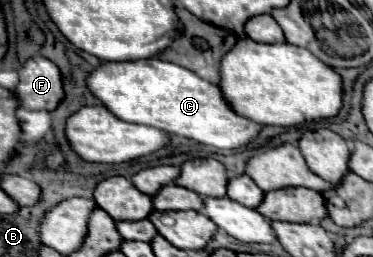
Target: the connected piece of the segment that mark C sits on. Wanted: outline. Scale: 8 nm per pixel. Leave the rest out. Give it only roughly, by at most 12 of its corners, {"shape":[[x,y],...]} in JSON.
{"shape":[[160,58],[102,64],[112,114],[222,150],[262,124],[218,84]]}

